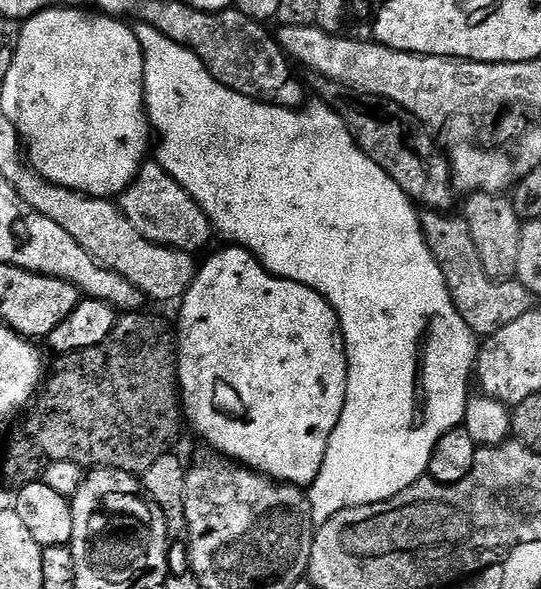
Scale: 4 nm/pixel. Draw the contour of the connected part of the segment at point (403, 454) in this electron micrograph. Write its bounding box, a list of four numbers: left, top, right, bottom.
[136,25,479,523]

